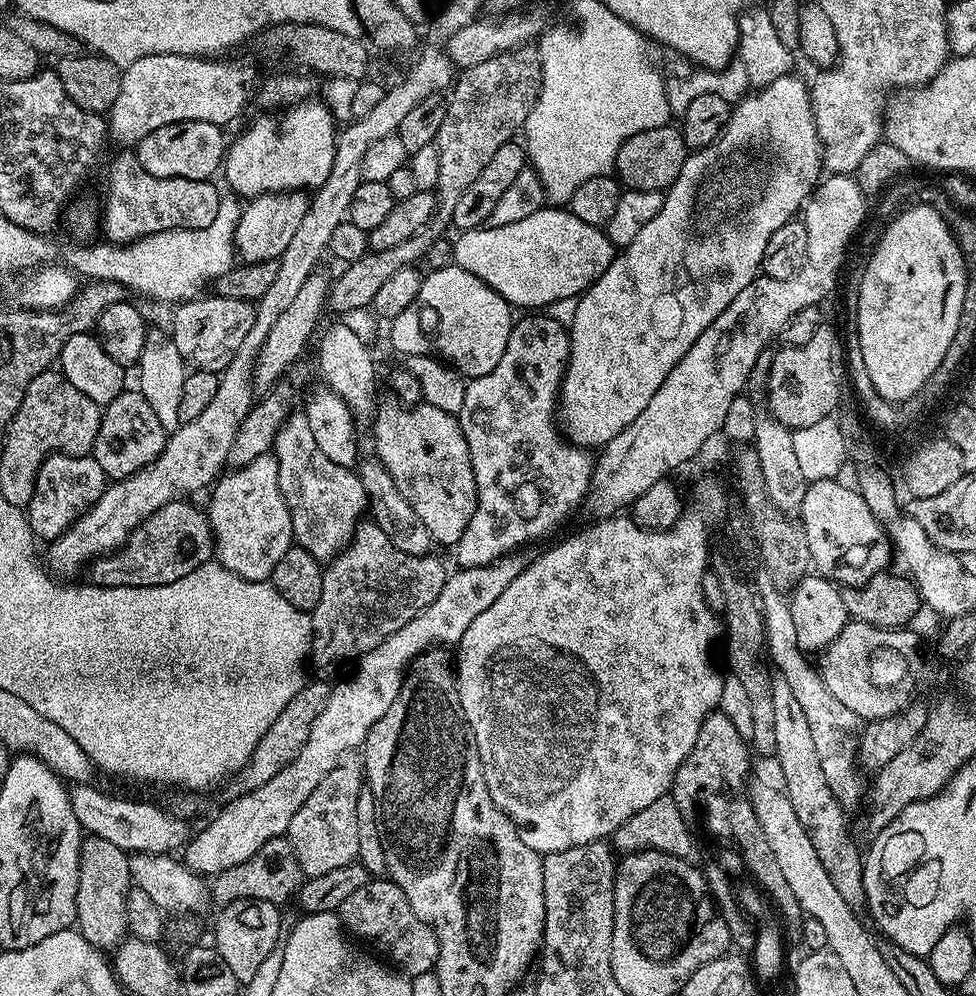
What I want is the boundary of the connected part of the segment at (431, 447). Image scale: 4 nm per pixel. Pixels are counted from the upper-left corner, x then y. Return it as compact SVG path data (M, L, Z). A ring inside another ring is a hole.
M392 402L385 408L377 407L374 412L375 416L376 425L372 428L372 436L376 439L376 449L374 449L376 459L383 462L386 470L390 470L390 478L394 478L394 486L402 490L402 498L406 498L414 514L422 518L422 526L430 530L433 541L437 545L456 545L458 538L462 538L462 530L470 526L470 518L476 509L474 470L459 419L453 413L438 410L438 406L423 402L412 407Z

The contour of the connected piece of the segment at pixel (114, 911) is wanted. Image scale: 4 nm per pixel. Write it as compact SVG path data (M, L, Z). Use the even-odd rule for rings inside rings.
M91 834L85 835L80 841L80 869L78 870L78 894L76 895L75 927L84 935L86 942L101 950L115 949L128 932L128 915L126 914L126 898L129 888L133 887L130 874L129 853L123 852L114 842L106 842Z

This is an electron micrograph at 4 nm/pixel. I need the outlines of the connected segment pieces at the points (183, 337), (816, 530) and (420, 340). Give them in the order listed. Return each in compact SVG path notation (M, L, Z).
M215 294L201 295L177 303L172 316L170 335L178 354L182 354L185 365L202 372L221 373L231 362L232 356L250 331L255 320L255 307L247 300L226 298Z
M836 478L811 481L802 500L798 520L804 529L810 558L819 575L837 586L864 585L876 574L889 567L887 566L888 554L891 555L892 548L885 529L875 520L857 489L852 486L847 488L839 482L840 480Z
M455 262L429 273L421 279L418 298L402 314L391 317L393 346L408 356L437 357L468 378L490 374L506 354L514 323L513 305Z

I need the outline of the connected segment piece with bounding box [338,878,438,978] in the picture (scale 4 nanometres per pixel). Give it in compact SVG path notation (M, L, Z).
M390 878L369 879L366 886L354 890L354 894L350 894L346 902L342 902L338 915L349 937L357 941L365 940L370 947L377 948L372 950L379 953L389 965L395 966L405 976L413 978L435 969L438 938L432 927L422 922L422 918L418 918L414 910L410 910L406 894Z

